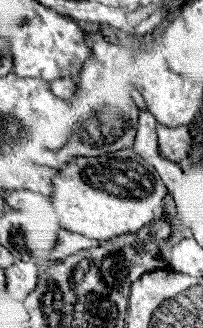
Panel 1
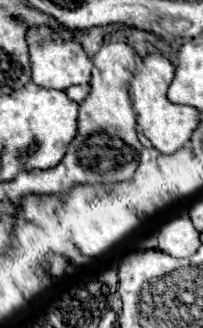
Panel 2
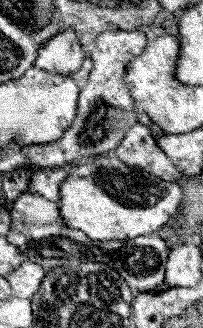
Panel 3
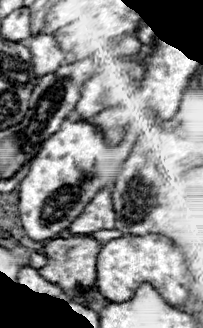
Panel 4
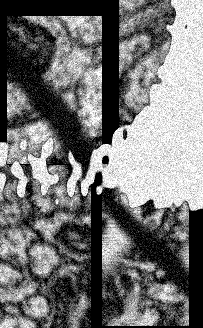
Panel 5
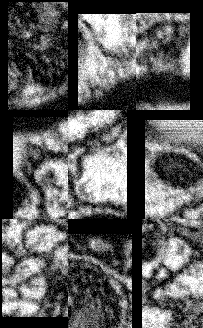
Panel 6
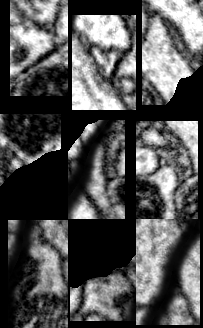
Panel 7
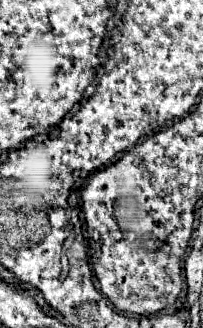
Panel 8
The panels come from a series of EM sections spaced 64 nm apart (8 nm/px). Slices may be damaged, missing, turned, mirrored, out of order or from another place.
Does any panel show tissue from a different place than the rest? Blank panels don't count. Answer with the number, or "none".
8

